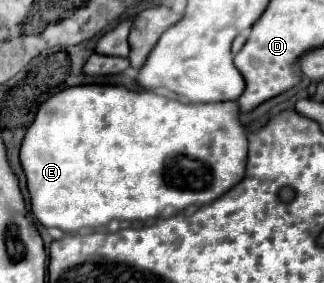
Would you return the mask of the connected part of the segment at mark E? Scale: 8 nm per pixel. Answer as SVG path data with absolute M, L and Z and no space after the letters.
M74 86L58 92L52 96L48 102L44 102L30 124L22 148L20 148L20 162L26 174L28 182L28 192L30 192L30 202L32 202L32 212L36 220L50 228L56 226L64 232L76 232L80 228L98 228L108 224L110 220L148 220L156 218L164 212L166 206L172 206L174 210L184 210L192 204L208 204L228 192L232 186L236 186L246 172L246 156L248 156L248 140L246 140L246 130L242 128L238 120L238 104L236 102L212 102L212 104L182 104L178 100L170 100L166 96L158 96L150 90L140 90L132 92L126 90L124 86Z

